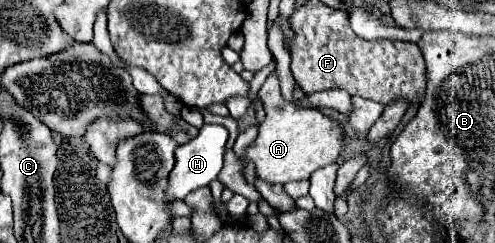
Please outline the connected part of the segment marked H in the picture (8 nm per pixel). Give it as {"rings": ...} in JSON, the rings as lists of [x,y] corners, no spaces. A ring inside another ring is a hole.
{"rings":[[[203,125],[199,135],[191,139],[189,143],[175,149],[175,169],[171,171],[171,187],[167,189],[167,195],[173,199],[185,199],[191,191],[209,185],[213,179],[217,179],[219,171],[223,169],[223,155],[225,155],[225,143],[229,139],[229,131],[223,125]]]}

